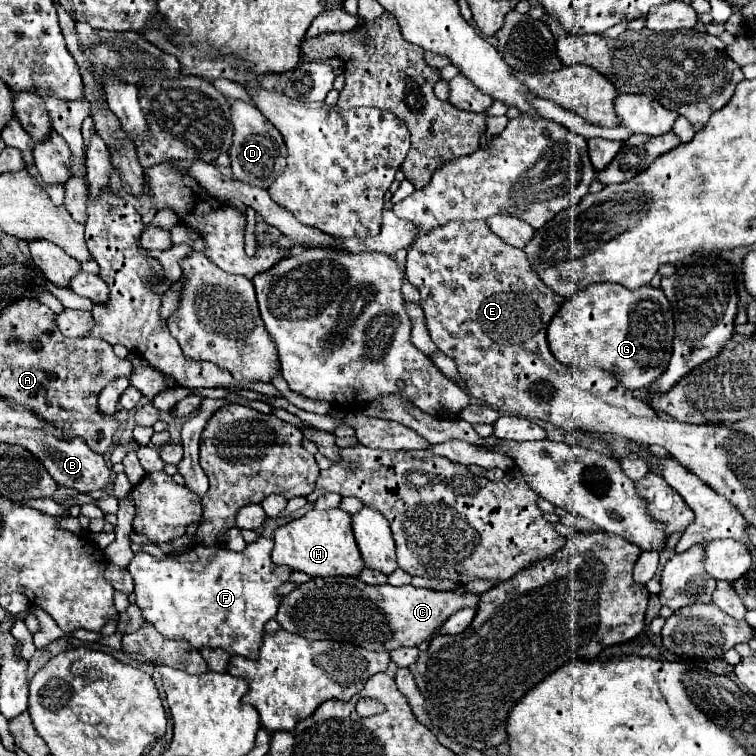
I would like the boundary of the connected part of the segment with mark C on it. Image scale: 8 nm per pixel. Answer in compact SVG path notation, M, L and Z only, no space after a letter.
M336 576L336 578L312 578L300 586L296 586L290 594L282 596L276 620L282 630L298 634L306 640L346 640L350 644L362 646L366 650L396 650L404 646L418 646L424 640L428 640L442 624L444 620L456 612L458 608L476 608L480 596L478 594L454 594L454 592L434 592L426 588L414 588L414 586L368 586L360 578L352 576Z

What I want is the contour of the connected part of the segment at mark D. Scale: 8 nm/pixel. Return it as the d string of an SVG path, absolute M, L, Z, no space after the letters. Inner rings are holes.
M242 100L232 102L232 122L234 122L234 140L228 154L232 160L234 178L252 186L260 186L260 182L272 184L276 176L280 176L286 168L286 146L280 132L262 116L260 110Z

